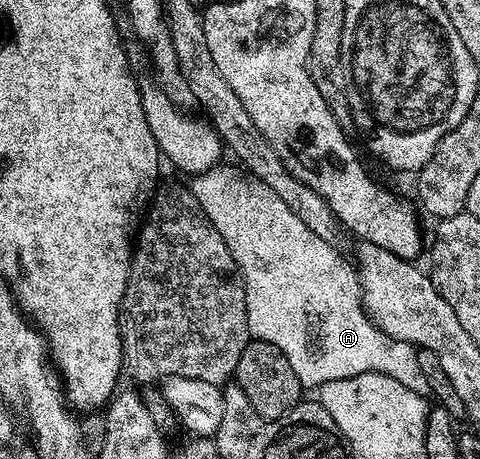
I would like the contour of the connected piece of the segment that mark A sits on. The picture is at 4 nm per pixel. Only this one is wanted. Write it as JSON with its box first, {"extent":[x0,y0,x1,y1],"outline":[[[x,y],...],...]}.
{"extent":[190,163,431,398],"outline":[[[221,163],[195,174],[190,188],[214,231],[222,235],[222,243],[226,243],[244,283],[249,334],[255,340],[278,347],[278,351],[286,355],[290,367],[294,367],[294,375],[298,375],[301,386],[319,387],[334,379],[377,373],[398,379],[402,387],[410,387],[419,397],[431,398],[430,383],[426,383],[426,375],[422,375],[422,367],[418,367],[417,346],[386,335],[365,313],[355,264],[351,260],[344,261],[343,255],[336,253],[337,246],[333,242],[314,235],[314,231],[310,231],[310,227],[270,191],[270,187],[257,180],[251,181],[247,176],[239,177],[226,165]]]}

